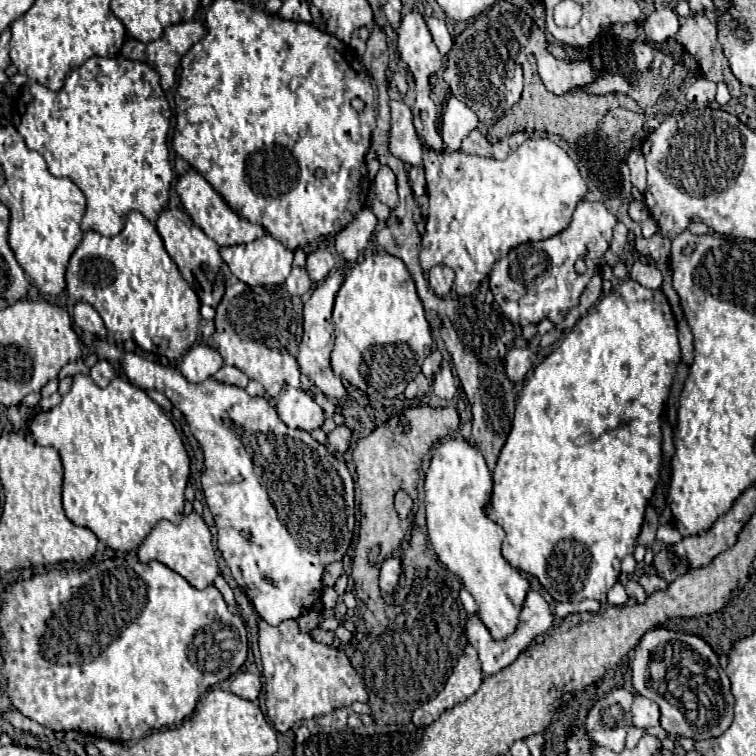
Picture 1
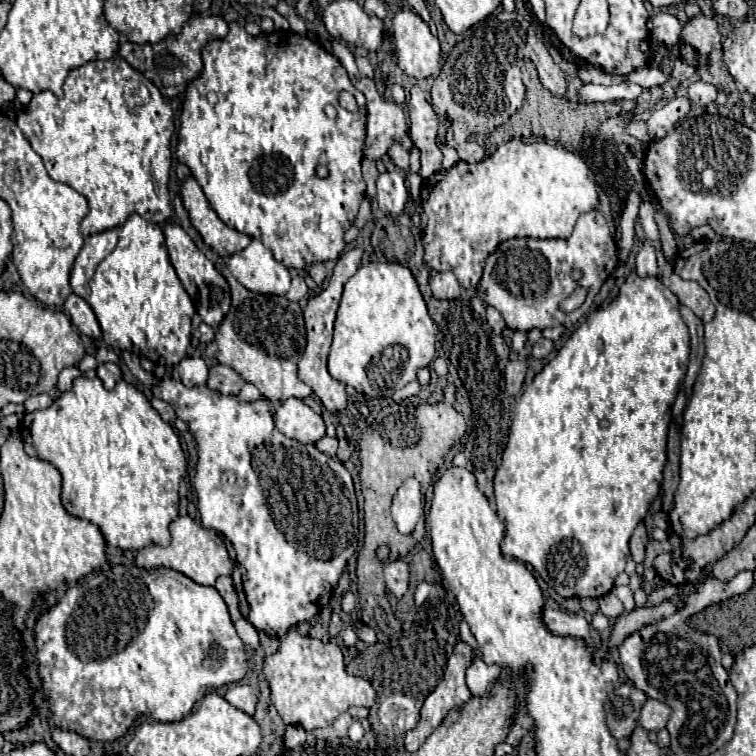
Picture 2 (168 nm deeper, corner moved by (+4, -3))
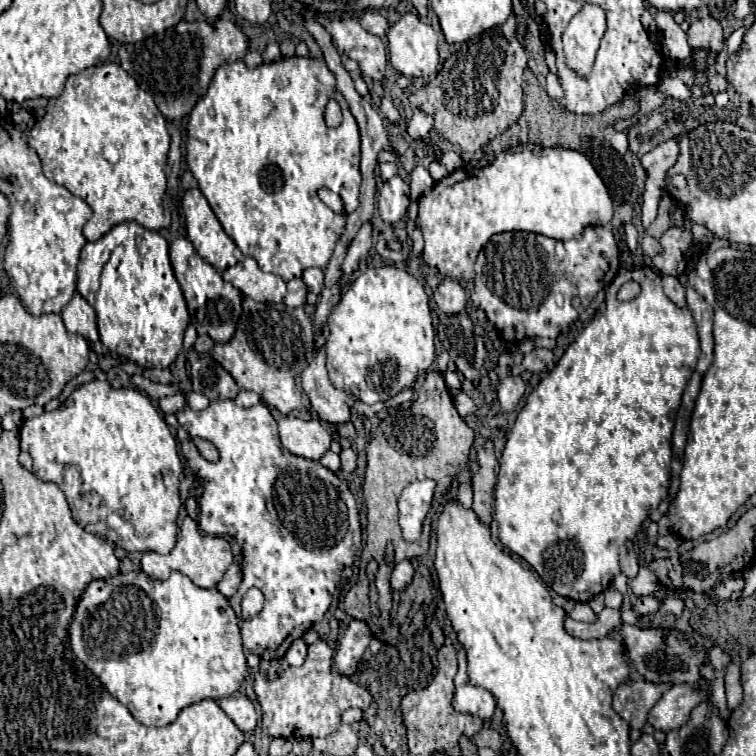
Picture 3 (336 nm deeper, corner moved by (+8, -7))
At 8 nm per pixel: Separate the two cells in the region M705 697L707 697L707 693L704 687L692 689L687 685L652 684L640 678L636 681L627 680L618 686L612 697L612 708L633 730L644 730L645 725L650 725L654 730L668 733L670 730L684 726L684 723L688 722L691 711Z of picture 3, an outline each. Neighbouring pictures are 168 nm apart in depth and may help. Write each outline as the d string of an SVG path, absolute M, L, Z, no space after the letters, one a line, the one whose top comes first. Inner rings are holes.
M644 679L627 680L612 697L612 708L633 730L644 730L652 706L671 685L652 684Z
M687 685L671 686L648 712L647 725L664 733L676 730L688 722L691 711L705 697L707 693L704 687L692 689Z

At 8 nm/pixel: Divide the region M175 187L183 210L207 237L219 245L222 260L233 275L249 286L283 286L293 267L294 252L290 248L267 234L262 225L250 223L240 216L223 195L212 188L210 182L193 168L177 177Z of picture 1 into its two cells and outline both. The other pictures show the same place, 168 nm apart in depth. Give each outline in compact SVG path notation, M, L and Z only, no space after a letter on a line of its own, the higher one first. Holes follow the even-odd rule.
M193 168L177 177L175 187L183 210L192 218L194 224L204 231L207 237L210 237L219 245L219 248L252 243L252 241L267 234L262 225L250 223L243 216L240 216L235 208L231 208L223 195L220 195L219 191L212 188L210 182Z
M265 234L252 243L221 247L219 250L231 273L249 286L283 286L293 267L294 252L270 234Z

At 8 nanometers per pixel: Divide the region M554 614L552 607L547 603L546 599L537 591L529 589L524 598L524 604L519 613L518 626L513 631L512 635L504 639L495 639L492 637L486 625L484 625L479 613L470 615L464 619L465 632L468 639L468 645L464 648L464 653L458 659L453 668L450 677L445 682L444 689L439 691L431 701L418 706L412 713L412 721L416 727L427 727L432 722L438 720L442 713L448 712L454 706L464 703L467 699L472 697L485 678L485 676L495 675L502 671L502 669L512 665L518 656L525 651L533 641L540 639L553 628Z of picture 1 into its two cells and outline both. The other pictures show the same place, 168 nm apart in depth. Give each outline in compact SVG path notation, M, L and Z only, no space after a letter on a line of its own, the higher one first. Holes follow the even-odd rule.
M529 589L527 595L525 595L524 604L518 617L518 626L516 626L516 630L509 637L504 639L495 639L495 637L492 637L479 613L466 617L464 624L468 644L472 645L478 652L483 676L495 675L502 671L502 669L512 665L533 641L540 639L540 637L546 635L553 628L552 623L554 623L554 618L552 607L547 603L546 599L532 589Z
M468 644L450 677L445 682L444 689L439 691L440 693L431 701L418 706L413 711L412 721L414 725L419 728L427 727L427 725L438 720L442 713L464 703L480 689L484 678L478 652L472 645Z

